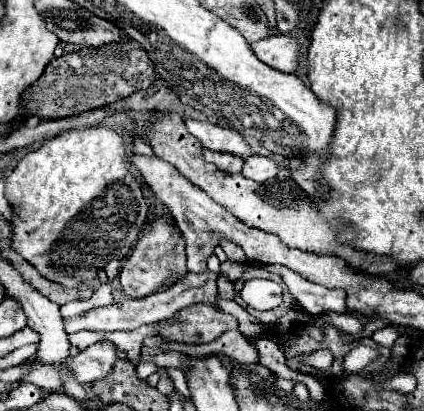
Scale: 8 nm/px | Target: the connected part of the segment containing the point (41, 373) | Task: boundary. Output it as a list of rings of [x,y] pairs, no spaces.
[[[35,364],[29,374],[25,374],[19,384],[35,384],[47,392],[57,392],[63,386],[63,376],[57,366],[43,366]]]

